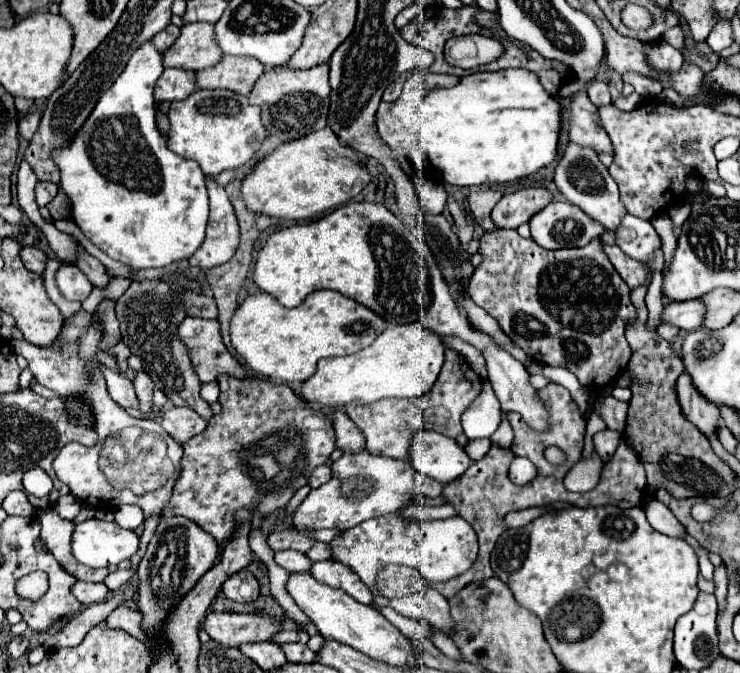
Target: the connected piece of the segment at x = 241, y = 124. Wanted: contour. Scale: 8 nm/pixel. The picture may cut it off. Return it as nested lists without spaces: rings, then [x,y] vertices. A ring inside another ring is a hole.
[[[197,89],[187,99],[171,103],[167,115],[167,147],[183,159],[197,161],[207,177],[215,177],[225,169],[235,169],[251,161],[267,135],[259,119],[259,109],[249,105],[245,95],[227,89]]]

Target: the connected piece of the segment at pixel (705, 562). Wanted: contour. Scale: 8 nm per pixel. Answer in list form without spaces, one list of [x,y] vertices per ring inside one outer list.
[[[685,535],[684,540],[687,541],[697,551],[699,557],[700,574],[707,580],[713,579],[714,567],[708,558],[708,551],[704,549],[697,540],[690,535]]]

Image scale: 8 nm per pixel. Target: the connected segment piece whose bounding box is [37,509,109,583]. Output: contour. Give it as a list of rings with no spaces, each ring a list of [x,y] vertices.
[[[55,509],[49,511],[39,511],[37,513],[41,521],[41,539],[45,547],[55,555],[55,559],[61,563],[61,567],[73,575],[79,581],[93,581],[99,583],[107,577],[107,569],[91,569],[81,565],[73,553],[71,553],[71,533],[73,533],[73,523],[65,521],[57,515]]]

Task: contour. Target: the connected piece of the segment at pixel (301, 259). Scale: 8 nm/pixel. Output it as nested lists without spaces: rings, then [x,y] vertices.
[[[349,203],[343,207],[337,207],[335,211],[327,213],[325,217],[307,223],[307,225],[293,225],[285,227],[277,233],[273,233],[263,249],[257,255],[253,279],[257,287],[269,295],[273,295],[283,307],[297,307],[309,293],[319,289],[331,289],[345,297],[351,297],[359,305],[365,305],[373,313],[377,313],[381,319],[385,319],[387,325],[403,325],[403,323],[421,323],[427,329],[435,331],[437,335],[457,335],[471,345],[475,345],[489,369],[489,383],[493,385],[493,391],[501,403],[501,409],[521,413],[523,419],[537,431],[547,429],[547,411],[537,399],[537,391],[529,385],[529,373],[521,361],[513,361],[507,351],[499,349],[487,335],[475,331],[467,317],[459,313],[453,295],[449,291],[449,285],[445,283],[429,247],[411,231],[405,229],[405,225],[385,207],[379,203]]]

